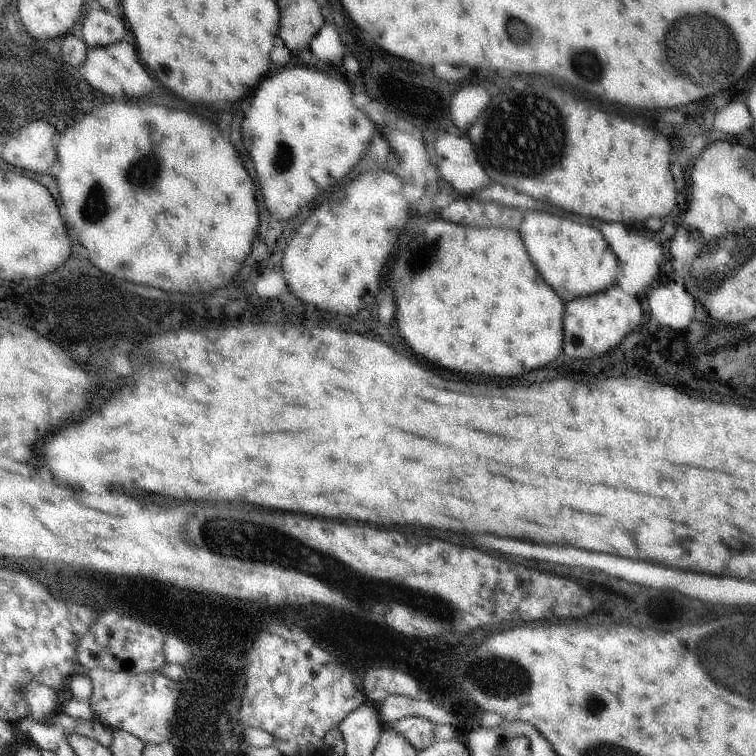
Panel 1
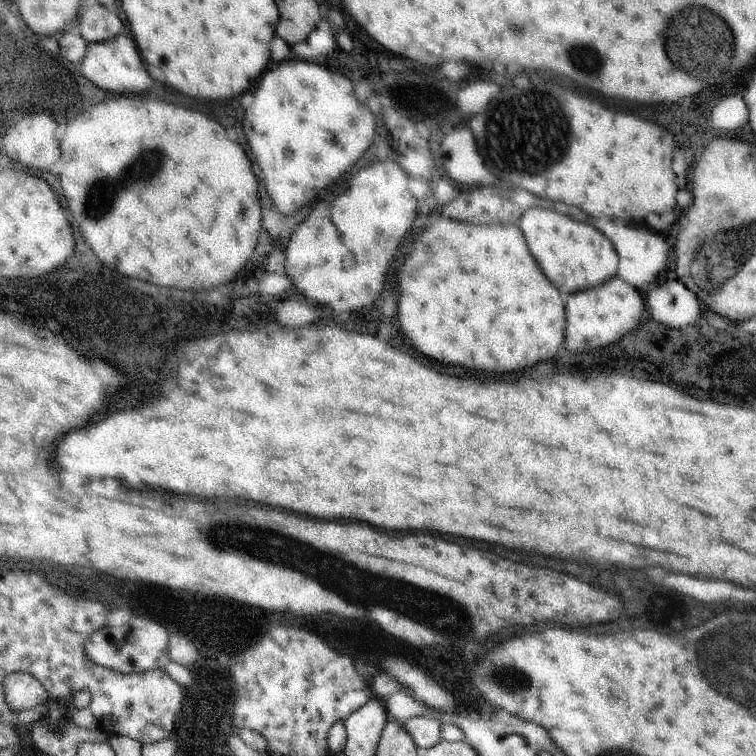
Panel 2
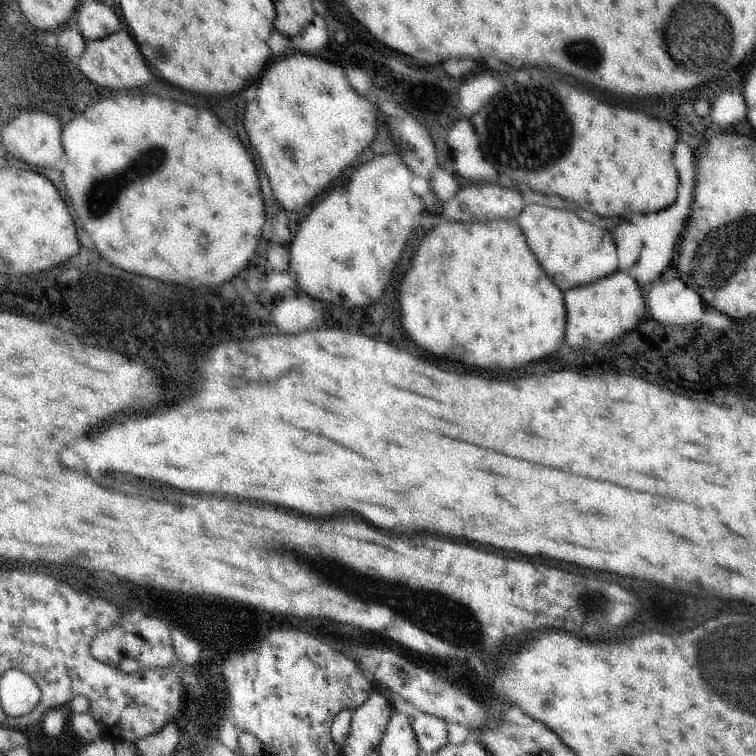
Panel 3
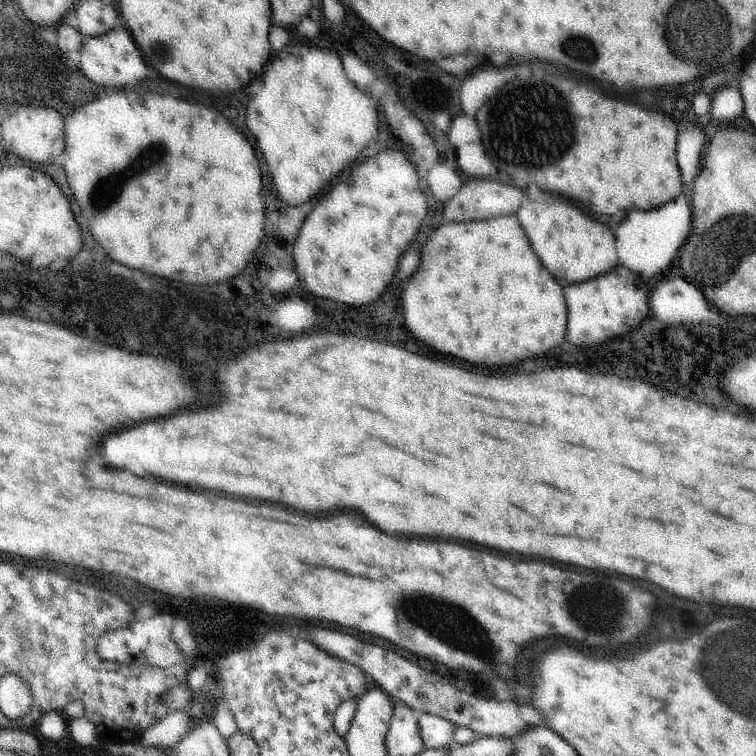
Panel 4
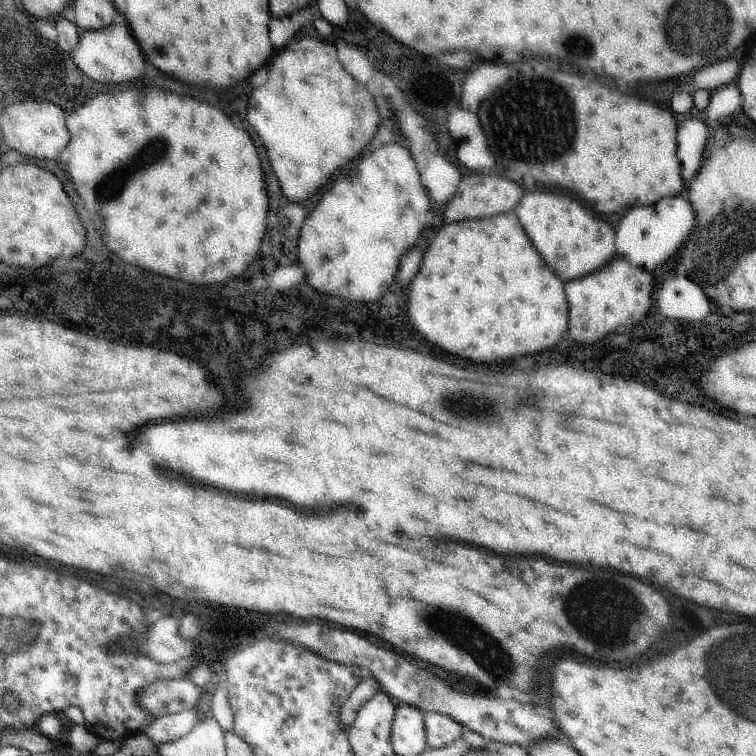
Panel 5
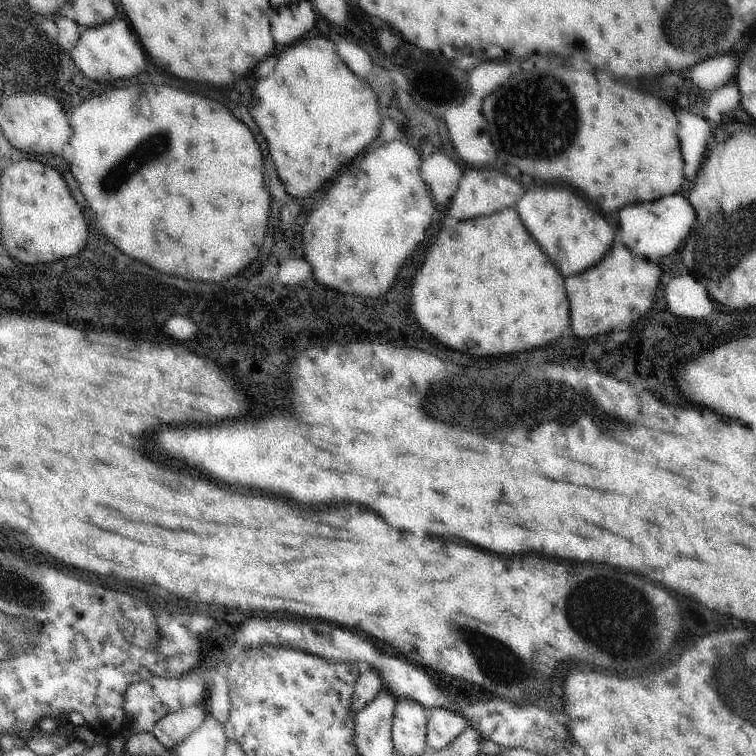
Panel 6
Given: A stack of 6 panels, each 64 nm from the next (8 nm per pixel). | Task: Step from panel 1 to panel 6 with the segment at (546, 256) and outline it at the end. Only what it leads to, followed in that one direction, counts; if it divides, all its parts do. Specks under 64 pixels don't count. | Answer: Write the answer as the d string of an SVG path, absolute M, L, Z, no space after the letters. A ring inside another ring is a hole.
M533 188L521 196L521 200L515 204L515 210L529 236L539 244L541 252L549 258L549 262L563 278L581 274L597 264L597 260L601 260L601 256L613 244L613 230L607 226L607 222L569 188Z

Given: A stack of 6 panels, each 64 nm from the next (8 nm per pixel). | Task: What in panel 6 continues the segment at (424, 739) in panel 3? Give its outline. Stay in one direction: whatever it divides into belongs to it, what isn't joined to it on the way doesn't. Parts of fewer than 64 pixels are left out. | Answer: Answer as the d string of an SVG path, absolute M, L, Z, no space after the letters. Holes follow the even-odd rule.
M431 708L425 710L425 716L427 716L427 748L431 750L443 750L455 738L459 738L461 732L469 726L469 722L461 718L459 712L449 708Z

